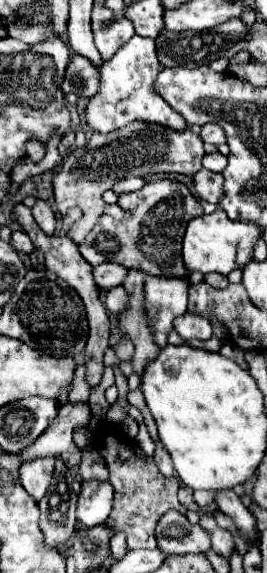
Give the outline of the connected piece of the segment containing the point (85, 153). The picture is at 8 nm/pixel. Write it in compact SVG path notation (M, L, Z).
M134 120L132 124L112 130L108 134L94 132L86 146L70 148L68 156L64 156L62 160L60 172L58 170L54 172L52 186L58 212L66 216L66 210L70 206L82 208L82 218L70 226L66 236L72 242L82 244L100 214L110 214L116 220L124 216L124 210L118 208L118 204L106 204L102 200L102 194L108 188L112 188L118 180L128 176L148 176L156 172L176 172L184 176L194 176L202 168L202 158L204 142L200 140L198 134L190 130L174 130L162 124Z

